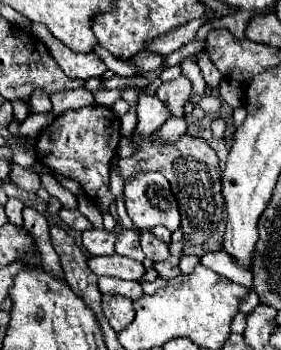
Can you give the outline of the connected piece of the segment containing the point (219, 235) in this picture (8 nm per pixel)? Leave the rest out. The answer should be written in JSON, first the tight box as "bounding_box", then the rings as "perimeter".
{"bounding_box":[119,135,225,251],"perimeter":[[[183,135],[173,145],[161,145],[147,137],[133,157],[119,159],[119,173],[123,175],[123,181],[147,171],[159,171],[171,183],[173,195],[179,203],[181,231],[185,235],[185,241],[195,245],[199,251],[217,251],[221,247],[225,231],[225,199],[221,195],[219,159],[215,151],[207,145],[207,141]]]}

